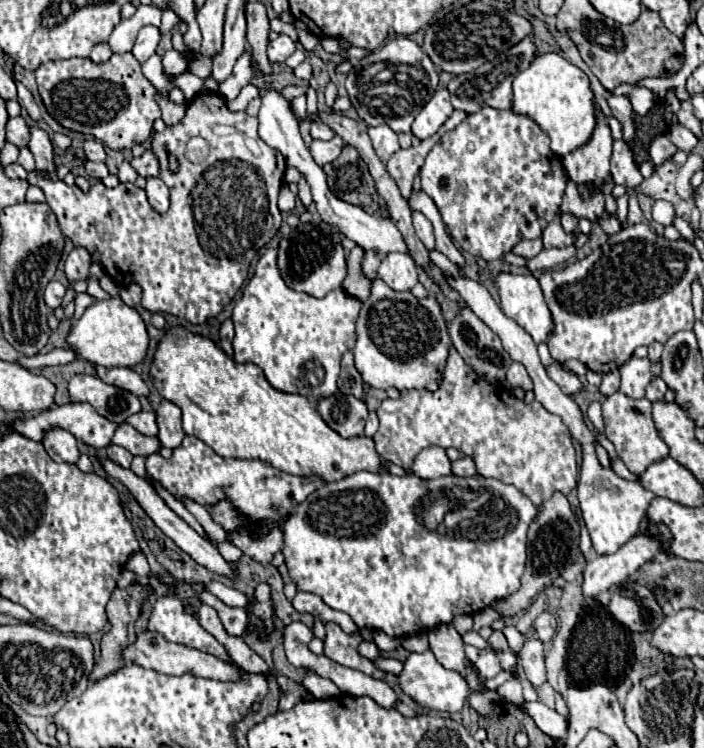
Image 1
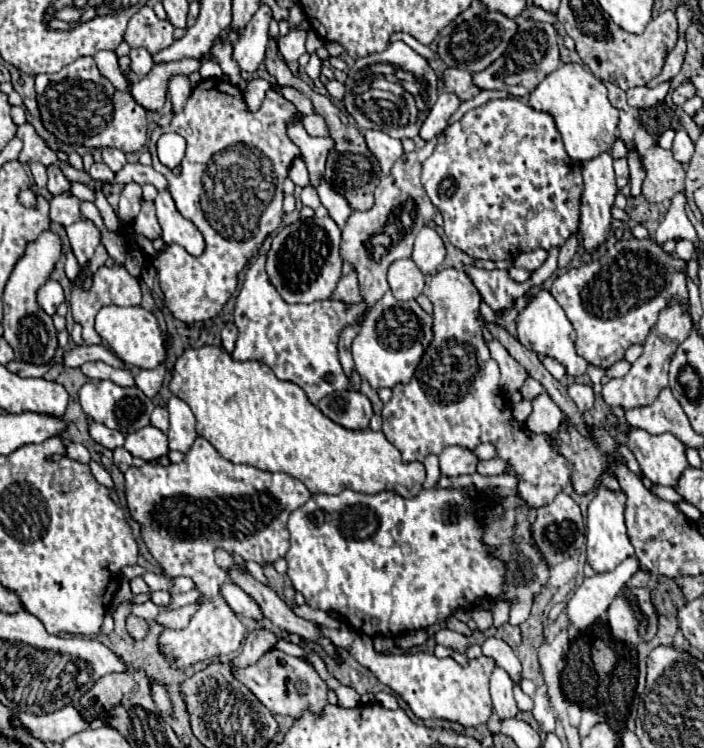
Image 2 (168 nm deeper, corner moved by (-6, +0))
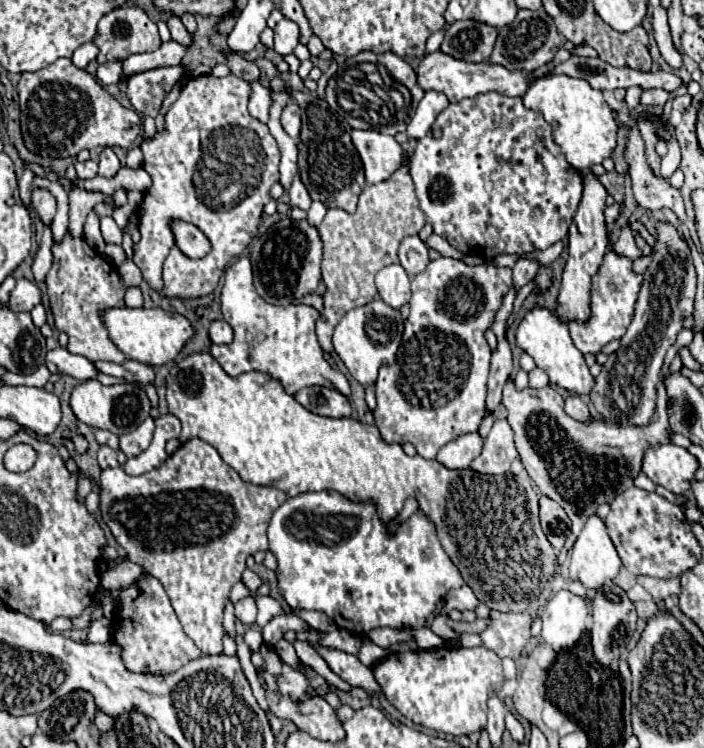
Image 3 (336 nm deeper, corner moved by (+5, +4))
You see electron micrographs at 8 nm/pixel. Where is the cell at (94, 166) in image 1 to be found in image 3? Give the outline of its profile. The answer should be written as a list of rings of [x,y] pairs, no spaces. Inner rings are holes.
[[[86,160],[86,162],[76,162],[76,172],[78,178],[94,178],[98,174],[98,164],[94,160]]]

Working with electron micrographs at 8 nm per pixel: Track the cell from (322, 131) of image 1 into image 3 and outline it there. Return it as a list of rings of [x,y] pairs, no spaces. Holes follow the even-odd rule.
[[[288,102],[282,110],[282,128],[296,140],[300,136],[300,116],[302,116],[302,110],[300,106],[296,106],[294,102]]]

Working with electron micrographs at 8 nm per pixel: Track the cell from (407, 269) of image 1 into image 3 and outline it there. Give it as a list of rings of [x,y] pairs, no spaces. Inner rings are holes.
[[[400,264],[384,266],[376,274],[376,288],[380,298],[392,308],[400,308],[410,300],[410,278]]]

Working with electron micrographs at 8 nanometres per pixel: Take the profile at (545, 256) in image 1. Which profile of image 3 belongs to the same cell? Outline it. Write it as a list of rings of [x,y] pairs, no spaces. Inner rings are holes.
[[[438,258],[432,260],[424,272],[412,278],[410,316],[406,318],[402,346],[396,362],[382,366],[376,380],[378,406],[372,412],[374,424],[386,444],[414,444],[422,458],[436,458],[436,452],[470,432],[476,432],[486,414],[486,380],[490,368],[490,346],[484,330],[490,328],[504,290],[512,286],[512,270],[496,268],[492,264],[466,266],[462,260]]]

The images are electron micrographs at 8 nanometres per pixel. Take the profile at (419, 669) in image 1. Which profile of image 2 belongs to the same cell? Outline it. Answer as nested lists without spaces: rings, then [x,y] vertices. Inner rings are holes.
[[[359,634],[349,654],[369,668],[369,672],[385,686],[389,686],[411,710],[417,718],[441,718],[449,722],[457,722],[463,728],[477,728],[485,724],[493,712],[491,696],[489,696],[489,678],[491,670],[495,670],[495,660],[487,656],[479,656],[467,662],[467,666],[457,664],[453,658],[437,658],[435,654],[415,652],[415,654],[377,654],[371,646],[371,638]]]

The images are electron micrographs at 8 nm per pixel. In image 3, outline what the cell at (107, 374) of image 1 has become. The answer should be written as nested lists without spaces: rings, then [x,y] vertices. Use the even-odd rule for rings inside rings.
[[[54,348],[46,354],[46,366],[52,374],[68,374],[78,380],[90,380],[98,376],[96,366],[80,354],[72,354],[66,348]]]

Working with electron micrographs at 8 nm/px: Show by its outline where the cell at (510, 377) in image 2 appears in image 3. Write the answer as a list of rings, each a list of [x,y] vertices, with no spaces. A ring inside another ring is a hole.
[[[677,354],[670,365],[669,371],[659,382],[657,386],[657,403],[654,418],[648,426],[618,426],[618,424],[606,424],[602,420],[574,420],[564,412],[564,398],[560,396],[558,400],[558,392],[552,390],[550,386],[544,388],[524,388],[518,390],[514,386],[514,380],[508,378],[504,384],[504,400],[502,404],[508,410],[508,422],[516,434],[516,448],[520,452],[522,464],[528,472],[528,476],[538,484],[538,488],[542,490],[542,494],[546,494],[548,498],[556,500],[568,514],[568,518],[572,520],[572,532],[578,534],[586,522],[586,518],[590,514],[596,512],[596,508],[600,504],[610,504],[612,498],[616,494],[620,494],[620,490],[626,490],[628,486],[632,486],[634,476],[640,472],[640,462],[644,456],[644,450],[648,446],[656,446],[660,442],[670,442],[668,438],[668,420],[666,420],[667,395],[664,386],[664,378],[672,372],[677,372],[683,366],[682,360]]]

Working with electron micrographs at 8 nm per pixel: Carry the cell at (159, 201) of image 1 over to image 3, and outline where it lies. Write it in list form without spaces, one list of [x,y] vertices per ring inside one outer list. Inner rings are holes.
[[[172,220],[170,224],[172,228],[172,234],[174,234],[174,240],[176,240],[176,246],[190,258],[202,258],[204,254],[208,254],[210,246],[208,246],[208,238],[204,238],[204,234],[188,224],[188,222],[182,222],[182,220]]]

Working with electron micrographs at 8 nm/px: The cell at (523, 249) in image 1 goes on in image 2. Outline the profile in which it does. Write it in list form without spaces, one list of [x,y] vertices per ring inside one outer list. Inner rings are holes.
[[[533,250],[533,252],[527,252],[527,254],[521,254],[513,260],[513,266],[515,268],[523,268],[523,270],[529,270],[529,272],[535,272],[537,268],[543,266],[543,262],[547,260],[547,252],[545,250]]]

